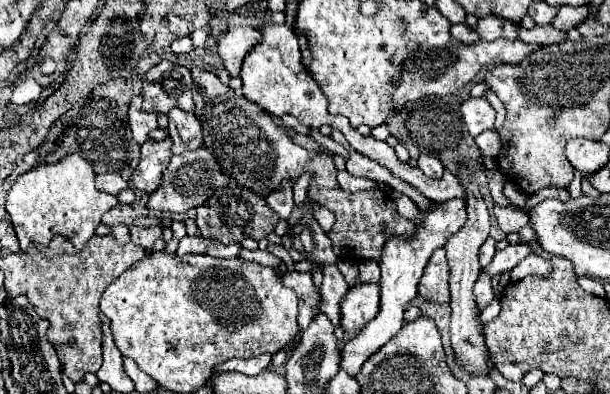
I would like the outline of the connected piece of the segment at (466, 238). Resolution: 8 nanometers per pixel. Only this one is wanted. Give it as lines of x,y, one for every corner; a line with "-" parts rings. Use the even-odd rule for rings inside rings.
460,168
458,178
468,194
468,220
466,224
444,244
446,256
448,256
448,264
450,264
450,308
452,308
452,316
450,316
450,344
454,350
454,358
456,364
460,364
466,372
470,372
472,376
482,376
490,372
490,366
486,364
490,360
490,350
486,344
486,338
482,334
482,322
480,322
480,310
478,304
474,300
474,282
478,280
480,274
480,262
478,262
478,250
484,244
484,240
488,238
490,232
490,214
486,208
486,202
480,196
478,186
470,180
466,168

